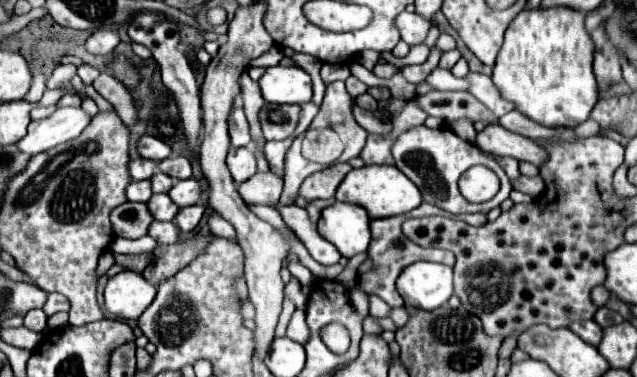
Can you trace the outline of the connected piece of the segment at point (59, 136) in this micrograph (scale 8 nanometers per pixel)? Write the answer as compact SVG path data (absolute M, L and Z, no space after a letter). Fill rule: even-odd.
M57 107L47 119L29 123L29 133L19 141L19 149L29 155L43 153L45 149L79 137L91 119L81 107Z

